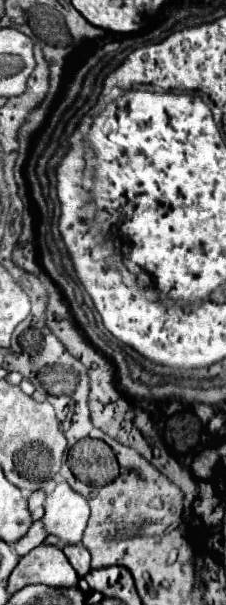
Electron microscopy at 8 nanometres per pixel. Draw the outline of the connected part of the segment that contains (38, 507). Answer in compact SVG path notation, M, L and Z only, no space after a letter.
M42 490L34 492L34 494L28 498L28 508L30 508L34 520L40 520L42 514L44 514L44 498L46 498L46 494L44 494Z

